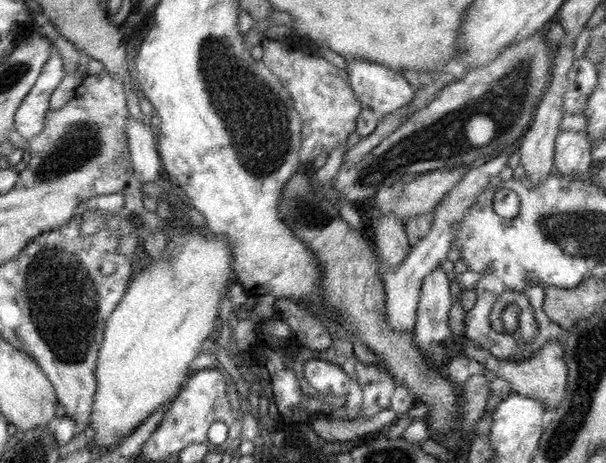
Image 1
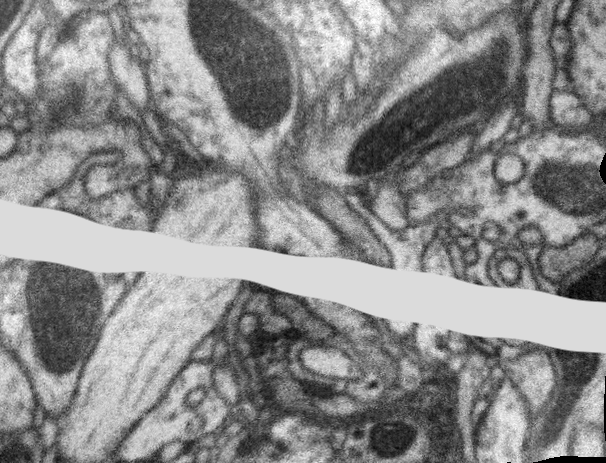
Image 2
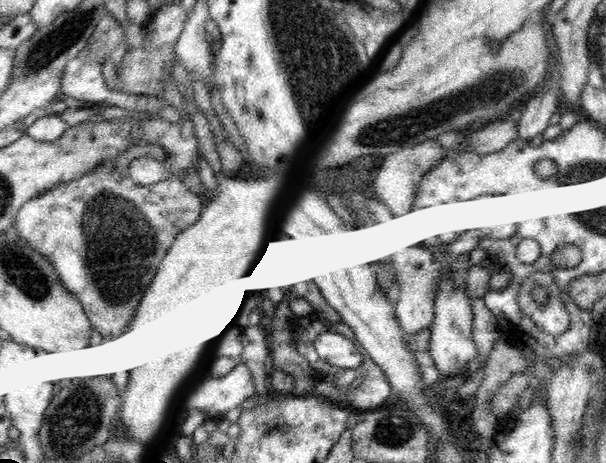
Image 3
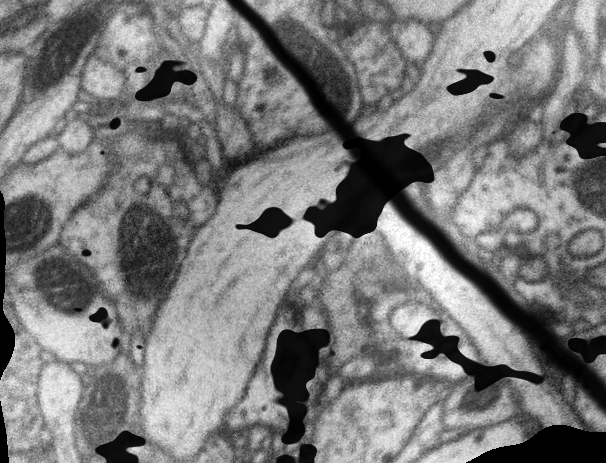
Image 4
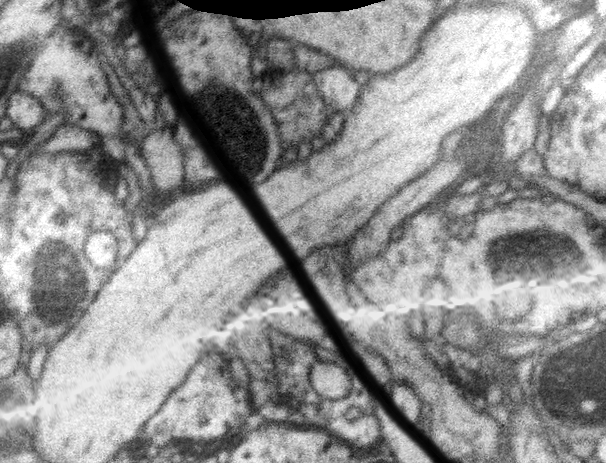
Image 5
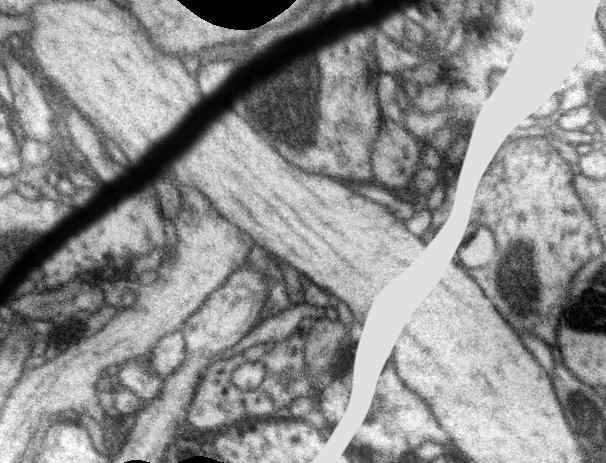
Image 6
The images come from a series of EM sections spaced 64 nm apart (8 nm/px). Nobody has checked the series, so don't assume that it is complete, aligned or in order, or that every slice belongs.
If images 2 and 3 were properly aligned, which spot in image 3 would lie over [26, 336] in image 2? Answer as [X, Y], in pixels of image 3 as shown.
[80, 274]

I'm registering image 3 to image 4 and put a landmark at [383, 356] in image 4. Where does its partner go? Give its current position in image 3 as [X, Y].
[307, 375]

